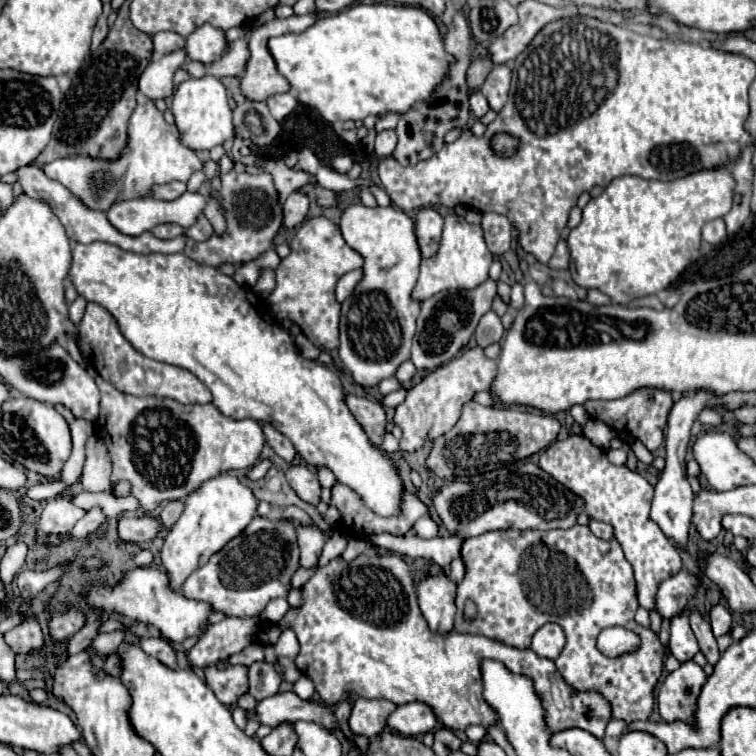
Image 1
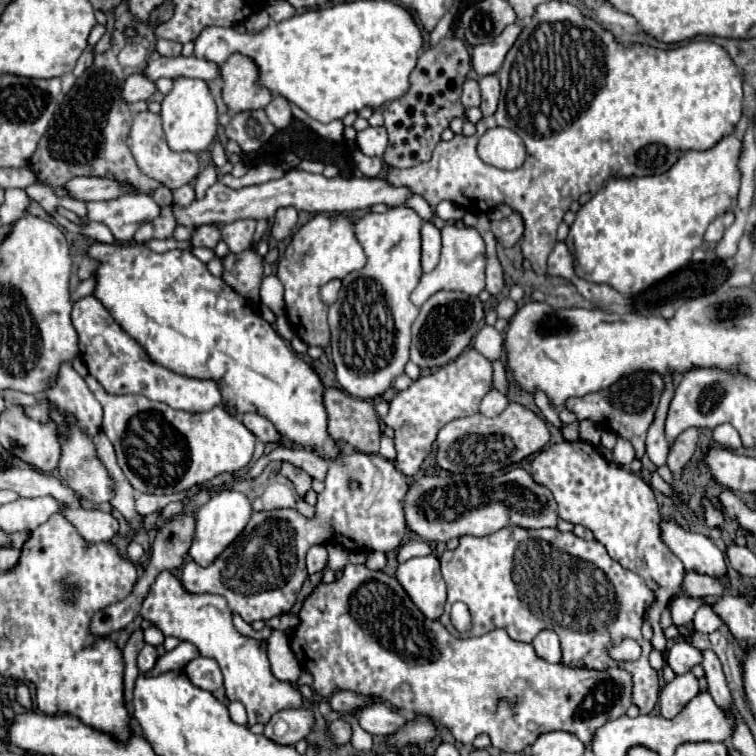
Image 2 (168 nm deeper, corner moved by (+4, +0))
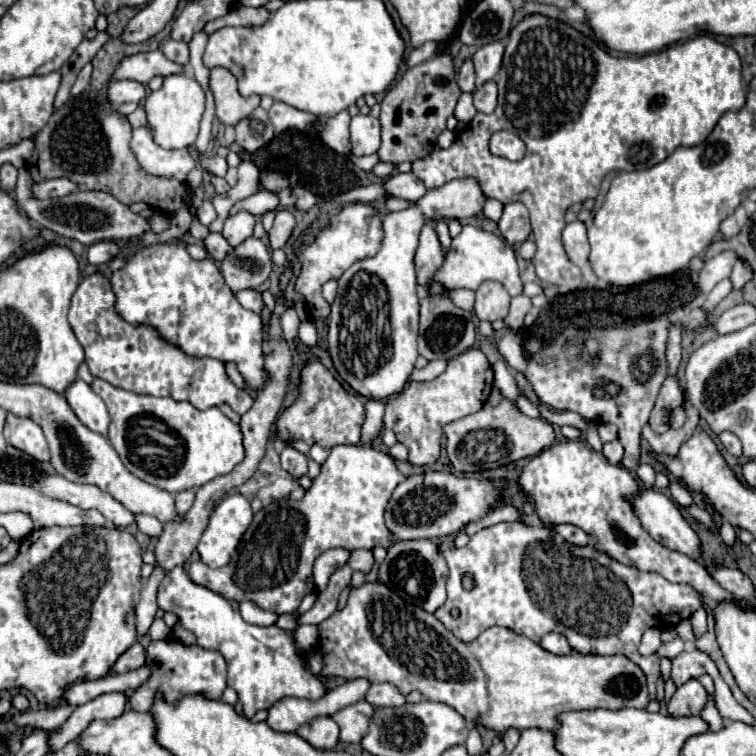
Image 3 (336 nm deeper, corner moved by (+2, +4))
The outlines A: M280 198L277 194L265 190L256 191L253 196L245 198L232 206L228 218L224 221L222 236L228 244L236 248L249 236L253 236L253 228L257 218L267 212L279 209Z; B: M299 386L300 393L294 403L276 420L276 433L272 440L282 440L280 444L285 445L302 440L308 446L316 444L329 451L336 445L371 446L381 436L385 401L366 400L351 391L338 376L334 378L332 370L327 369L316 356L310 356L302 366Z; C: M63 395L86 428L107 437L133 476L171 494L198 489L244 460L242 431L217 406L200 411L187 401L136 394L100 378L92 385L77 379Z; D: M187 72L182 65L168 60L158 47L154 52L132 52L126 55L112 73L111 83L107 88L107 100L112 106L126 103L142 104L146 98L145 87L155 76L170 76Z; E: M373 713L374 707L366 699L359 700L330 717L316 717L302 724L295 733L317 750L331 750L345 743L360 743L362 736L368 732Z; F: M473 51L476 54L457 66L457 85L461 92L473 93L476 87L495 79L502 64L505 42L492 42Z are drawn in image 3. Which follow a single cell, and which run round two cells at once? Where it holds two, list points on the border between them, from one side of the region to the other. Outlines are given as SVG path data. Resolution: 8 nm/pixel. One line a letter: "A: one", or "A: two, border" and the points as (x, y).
A: two, border (229, 215), (237, 211), (246, 210), (256, 218)
B: two, border (366, 400), (363, 403), (363, 421), (359, 435), (359, 444)
C: two, border (91, 385), (91, 389), (105, 403), (107, 408), (110, 419), (107, 436)
D: two, border (111, 81), (115, 79), (134, 79), (142, 85)
E: two, border (328, 717), (338, 727), (338, 742), (340, 744)
F: two, border (469, 58), (473, 63), (475, 73), (474, 84), (476, 86)

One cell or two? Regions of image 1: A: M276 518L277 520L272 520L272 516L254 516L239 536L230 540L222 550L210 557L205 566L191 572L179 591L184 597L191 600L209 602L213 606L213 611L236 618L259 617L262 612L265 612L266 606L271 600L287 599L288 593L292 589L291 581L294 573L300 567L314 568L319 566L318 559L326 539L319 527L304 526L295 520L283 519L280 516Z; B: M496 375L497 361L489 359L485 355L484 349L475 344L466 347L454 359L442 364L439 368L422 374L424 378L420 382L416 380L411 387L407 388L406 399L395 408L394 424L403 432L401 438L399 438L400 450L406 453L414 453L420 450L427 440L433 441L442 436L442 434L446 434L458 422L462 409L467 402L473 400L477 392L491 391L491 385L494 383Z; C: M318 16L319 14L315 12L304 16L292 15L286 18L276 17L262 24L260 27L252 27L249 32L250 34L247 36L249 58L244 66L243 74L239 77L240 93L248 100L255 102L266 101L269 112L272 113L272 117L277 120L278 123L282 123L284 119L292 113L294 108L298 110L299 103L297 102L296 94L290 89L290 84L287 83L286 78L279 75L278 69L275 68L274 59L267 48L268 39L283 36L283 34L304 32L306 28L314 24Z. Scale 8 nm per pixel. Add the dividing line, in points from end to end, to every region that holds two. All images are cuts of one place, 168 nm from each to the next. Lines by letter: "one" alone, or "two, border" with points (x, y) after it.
A: two, border (297, 523), (295, 526), (296, 540), (301, 566)
B: one
C: two, border (291, 91), (283, 91), (264, 100)

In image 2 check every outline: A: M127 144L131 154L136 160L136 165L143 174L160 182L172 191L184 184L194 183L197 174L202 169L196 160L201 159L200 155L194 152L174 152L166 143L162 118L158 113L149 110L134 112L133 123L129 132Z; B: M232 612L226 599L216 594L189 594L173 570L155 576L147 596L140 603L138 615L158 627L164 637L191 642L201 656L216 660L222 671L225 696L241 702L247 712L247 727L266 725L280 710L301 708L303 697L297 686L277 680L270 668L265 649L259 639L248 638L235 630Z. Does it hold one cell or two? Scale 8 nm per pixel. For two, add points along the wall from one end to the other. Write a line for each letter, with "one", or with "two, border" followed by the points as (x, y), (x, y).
A: one
B: one

